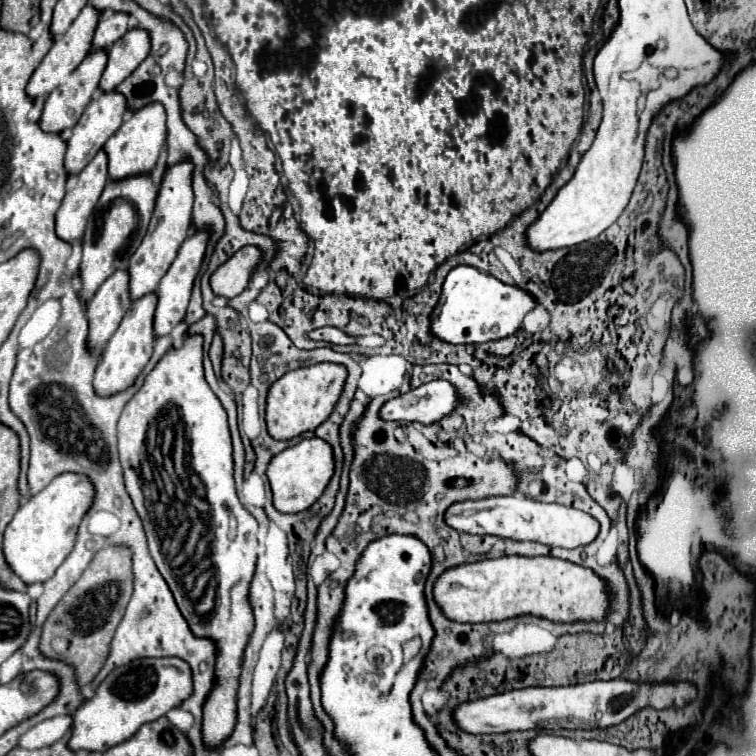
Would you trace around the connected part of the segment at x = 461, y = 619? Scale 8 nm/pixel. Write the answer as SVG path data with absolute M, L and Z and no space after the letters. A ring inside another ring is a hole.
M498 557L484 559L454 569L446 569L432 587L434 601L446 613L446 619L458 623L484 623L484 621L504 621L518 615L536 615L556 623L574 621L602 621L608 609L608 583L598 577L592 569L562 561L556 557Z

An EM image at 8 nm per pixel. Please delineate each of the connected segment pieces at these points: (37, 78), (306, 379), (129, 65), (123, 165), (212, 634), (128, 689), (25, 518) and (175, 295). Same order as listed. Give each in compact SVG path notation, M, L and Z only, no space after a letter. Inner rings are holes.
M86 5L80 11L80 15L74 19L70 29L62 37L54 39L52 49L48 51L48 55L42 59L42 63L38 65L38 69L34 71L34 75L28 81L28 87L26 87L28 97L38 99L38 97L48 95L50 91L54 91L62 83L64 77L68 77L84 61L84 57L90 53L90 47L92 47L92 37L94 37L94 29L98 25L98 17L100 17L100 13L92 5Z
M316 363L284 373L274 385L270 385L266 395L266 427L270 437L292 439L316 429L332 413L342 393L344 379L346 369L336 363Z
M130 29L118 45L108 49L108 63L100 79L102 91L112 91L120 85L150 53L150 37L142 29Z
M150 103L134 111L132 117L124 121L116 135L112 135L104 145L104 153L108 155L108 177L112 181L122 181L134 175L148 175L154 169L164 145L166 145L166 113L162 105Z
M186 335L180 349L170 349L146 377L138 393L126 403L118 421L118 451L126 491L142 519L150 555L168 583L180 613L196 637L214 641L214 685L202 707L202 741L208 749L226 743L236 725L236 691L244 649L254 629L250 609L250 581L258 559L258 523L242 507L234 487L234 461L228 419L222 403L204 381L202 337Z
M178 657L162 659L138 659L114 669L96 689L94 697L84 701L72 713L72 737L68 741L70 751L98 751L130 739L144 723L152 723L166 715L172 707L178 707L192 693L192 675L188 663Z
M62 473L16 511L4 531L2 551L8 567L22 579L22 583L44 583L56 573L76 543L78 525L90 509L92 499L94 487L86 475Z
M196 231L194 235L190 235L180 251L178 251L178 257L174 259L174 263L170 265L170 271L162 277L158 289L156 289L156 311L154 311L154 335L156 337L162 337L162 335L168 335L186 315L186 307L188 307L188 301L190 301L190 291L192 291L192 283L194 283L194 277L202 265L202 259L204 259L204 251L206 251L206 241L208 241L208 233L206 231Z

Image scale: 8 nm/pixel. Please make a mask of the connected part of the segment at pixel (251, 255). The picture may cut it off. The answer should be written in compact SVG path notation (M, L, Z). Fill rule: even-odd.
M242 247L226 263L222 263L210 275L210 287L216 295L232 299L244 291L250 281L250 275L260 261L260 251L256 247Z

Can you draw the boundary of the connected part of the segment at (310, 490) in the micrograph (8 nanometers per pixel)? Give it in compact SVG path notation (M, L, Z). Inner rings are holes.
M318 437L302 439L298 445L292 445L292 447L280 451L278 455L274 455L270 459L268 469L266 469L266 477L268 477L270 489L272 489L274 509L280 513L306 511L324 493L332 475L334 475L332 447Z

